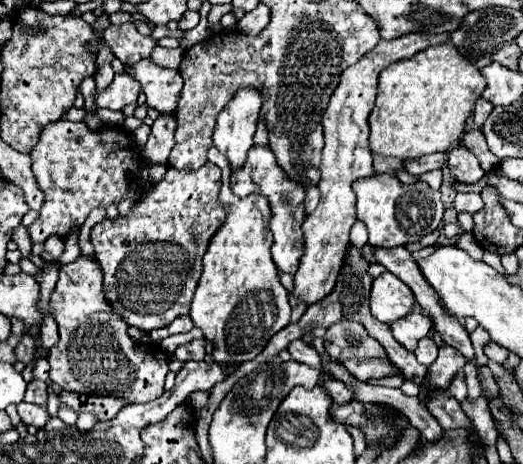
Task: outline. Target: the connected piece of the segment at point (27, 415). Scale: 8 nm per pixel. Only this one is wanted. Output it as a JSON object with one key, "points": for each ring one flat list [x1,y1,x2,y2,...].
{"points":[[20,402,18,404,18,414,22,418,24,424,32,424,36,428,44,428,46,422,50,420,48,412,44,406,38,406,38,404,28,404,28,402]]}

